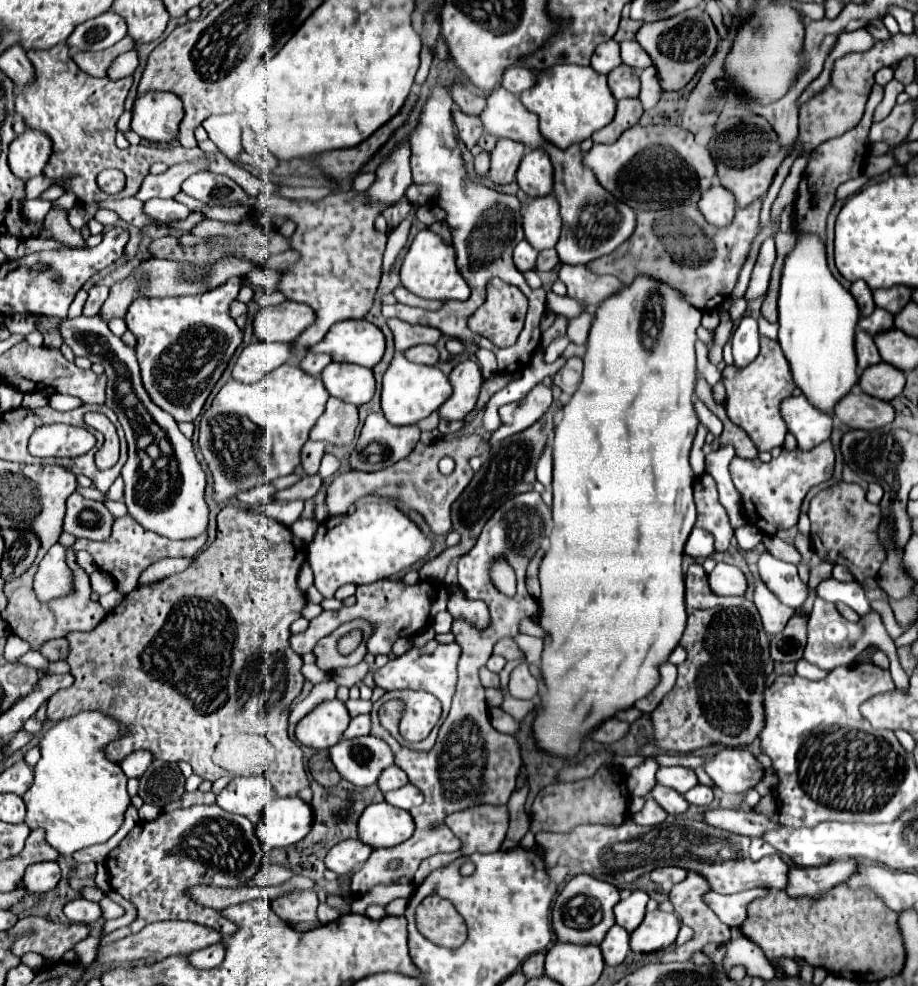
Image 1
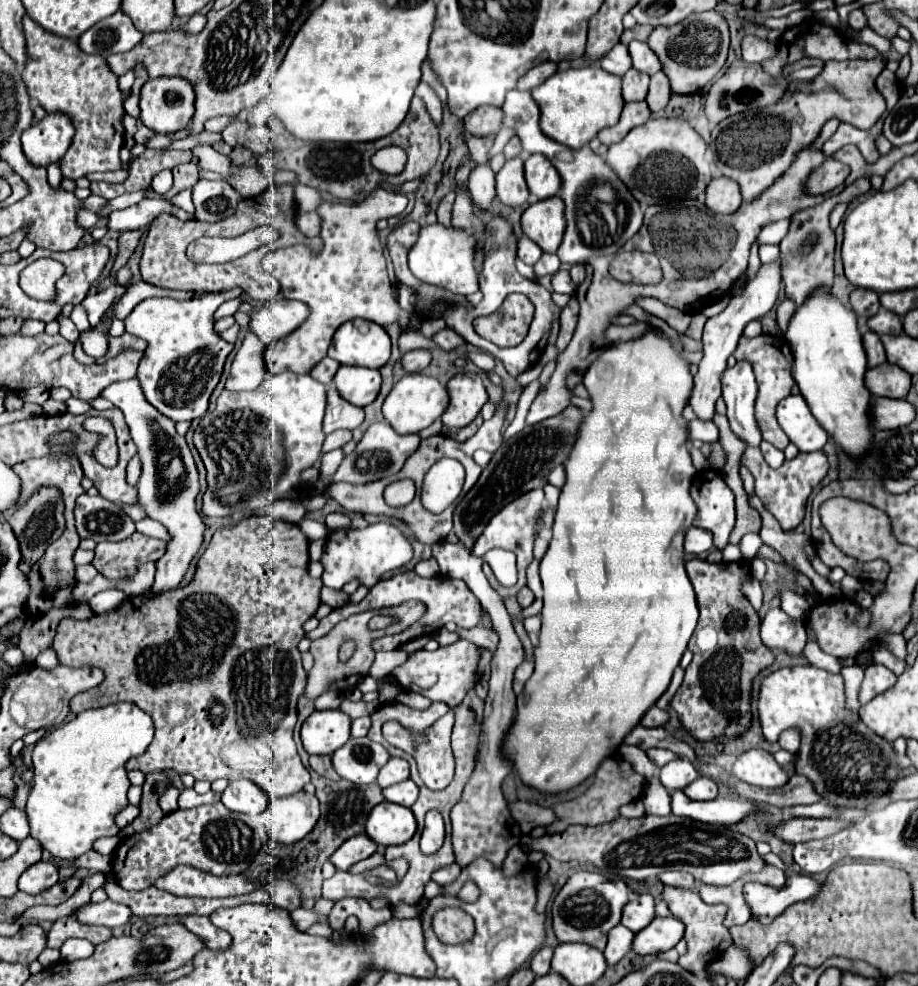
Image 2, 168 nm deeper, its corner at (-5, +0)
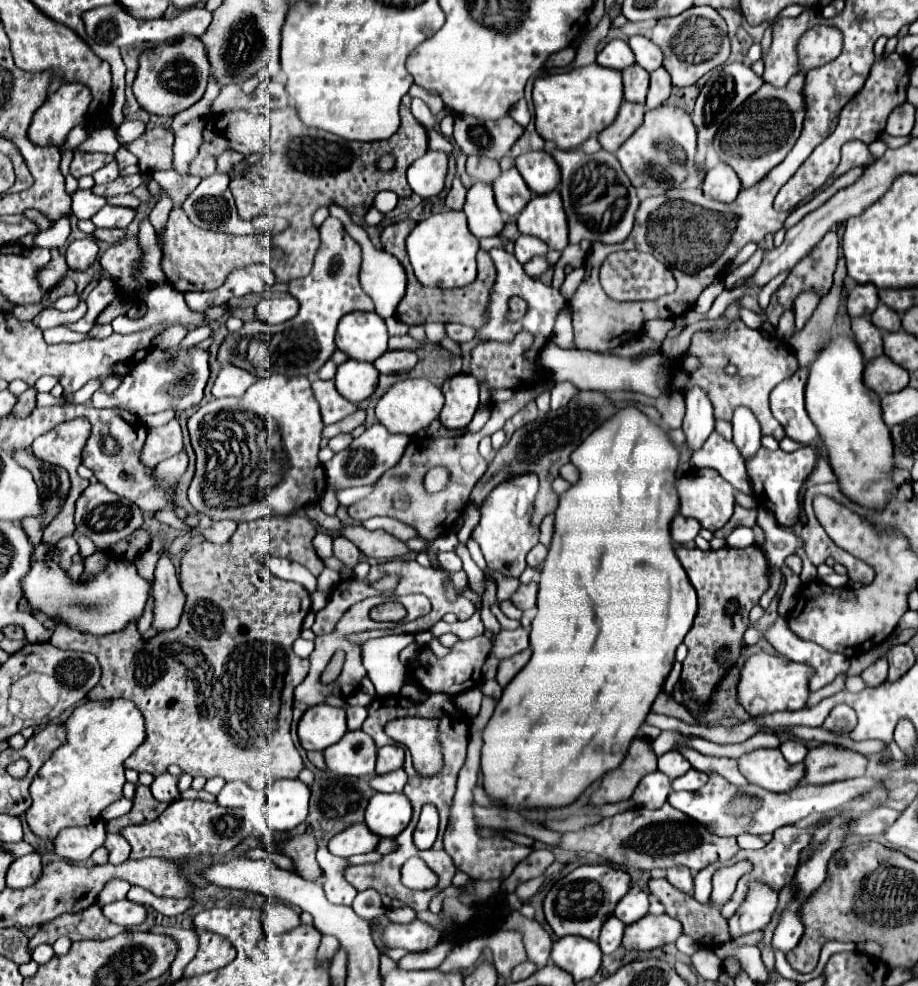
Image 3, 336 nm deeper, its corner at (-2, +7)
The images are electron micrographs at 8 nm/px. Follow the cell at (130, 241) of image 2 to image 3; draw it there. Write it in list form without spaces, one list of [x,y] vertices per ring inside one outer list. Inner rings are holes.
[[[96,228],[96,232],[92,234],[92,238],[104,240],[108,244],[116,244],[118,240],[124,238],[124,230],[100,230],[100,228]]]

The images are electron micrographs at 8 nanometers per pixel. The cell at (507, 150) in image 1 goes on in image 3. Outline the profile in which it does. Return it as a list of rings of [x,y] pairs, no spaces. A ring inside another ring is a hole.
[[[510,168],[510,170],[502,172],[500,178],[496,180],[494,196],[496,196],[496,204],[502,214],[518,216],[530,202],[532,192],[526,186],[526,182],[522,180],[520,172],[516,168]]]

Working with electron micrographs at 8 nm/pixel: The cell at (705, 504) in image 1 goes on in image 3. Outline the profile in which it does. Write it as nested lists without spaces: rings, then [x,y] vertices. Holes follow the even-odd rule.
[[[694,468],[676,480],[676,490],[680,496],[680,510],[678,512],[682,516],[696,518],[702,524],[702,528],[706,528],[710,532],[716,532],[718,528],[722,528],[734,512],[734,488],[716,470]]]

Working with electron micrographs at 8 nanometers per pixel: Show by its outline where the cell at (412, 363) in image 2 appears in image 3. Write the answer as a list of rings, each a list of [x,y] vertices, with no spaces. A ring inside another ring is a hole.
[[[388,350],[374,362],[374,368],[380,374],[406,374],[416,366],[416,360],[418,358],[412,350]]]

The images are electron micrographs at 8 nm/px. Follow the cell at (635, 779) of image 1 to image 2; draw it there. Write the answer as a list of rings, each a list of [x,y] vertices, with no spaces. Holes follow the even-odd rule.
[[[651,748],[647,751],[647,757],[657,765],[657,767],[663,767],[667,765],[669,761],[675,761],[675,759],[683,759],[681,755],[677,753],[671,753],[669,749]]]

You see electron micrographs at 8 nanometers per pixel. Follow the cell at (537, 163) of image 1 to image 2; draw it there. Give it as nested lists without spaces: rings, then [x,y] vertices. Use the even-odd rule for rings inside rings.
[[[529,155],[525,159],[525,181],[533,199],[549,199],[559,193],[559,173],[545,155]]]

